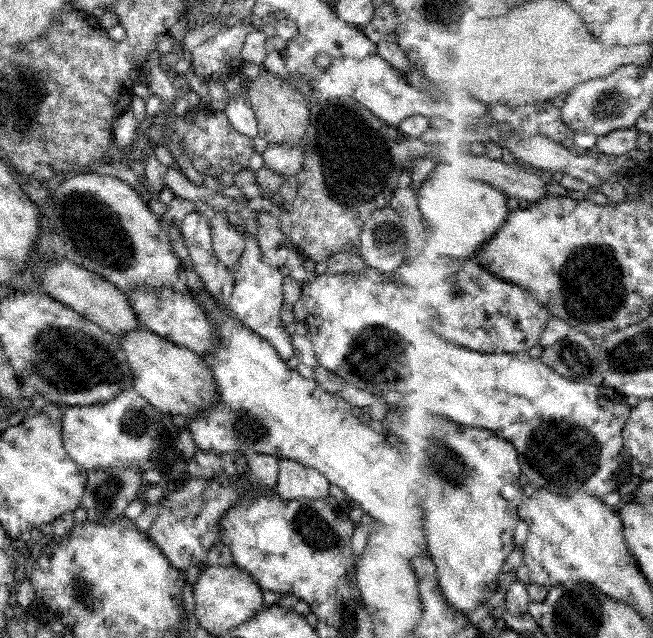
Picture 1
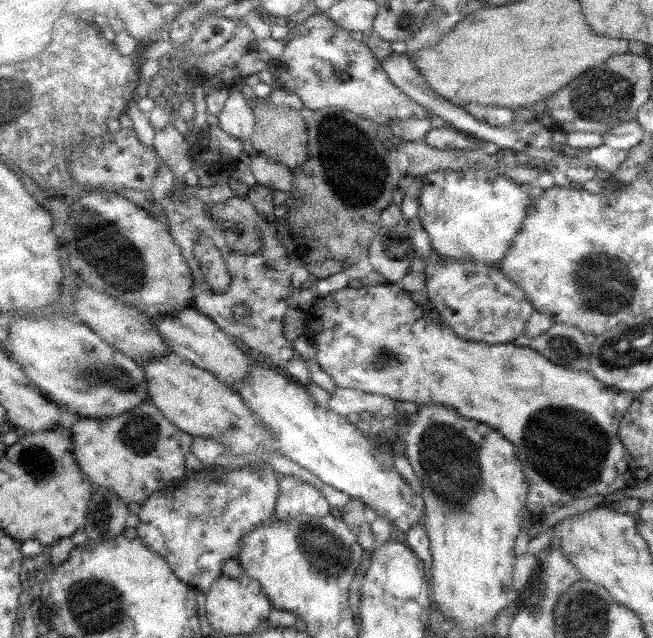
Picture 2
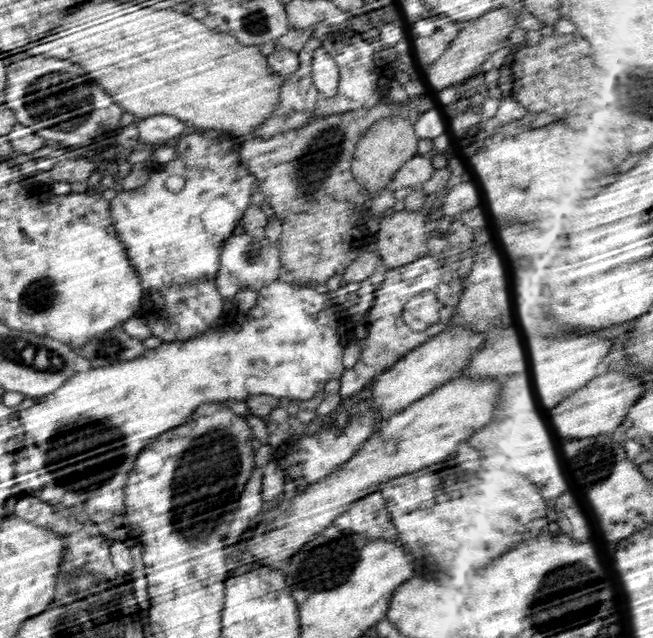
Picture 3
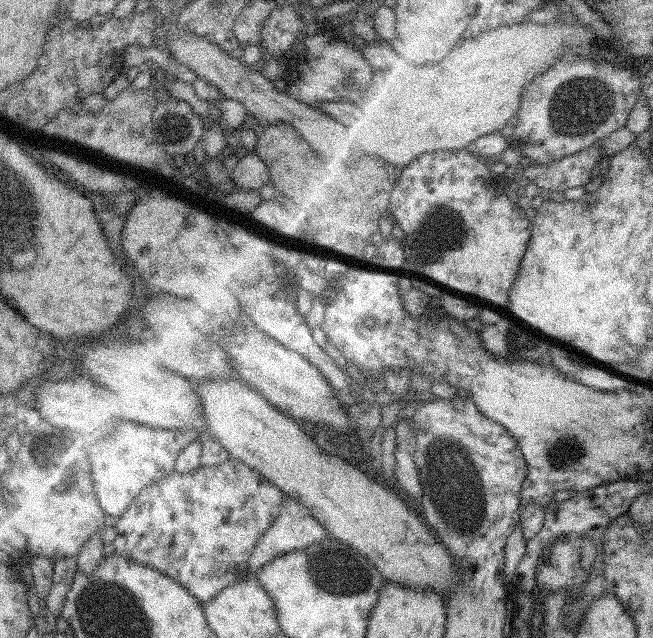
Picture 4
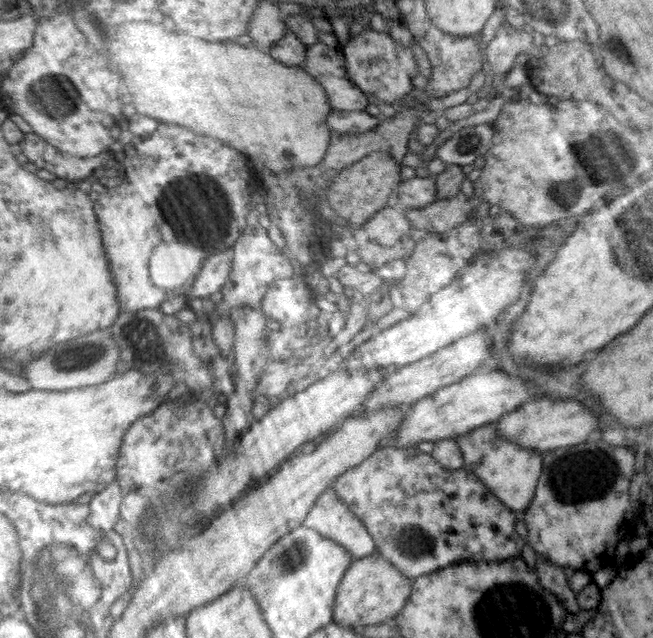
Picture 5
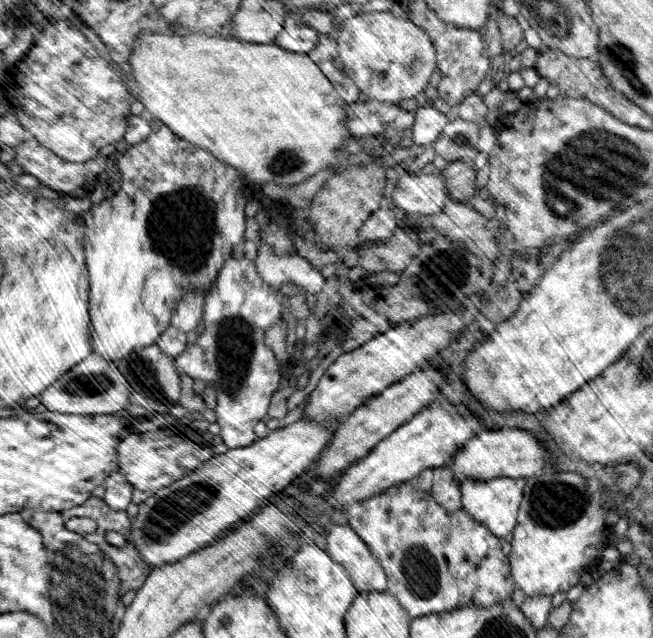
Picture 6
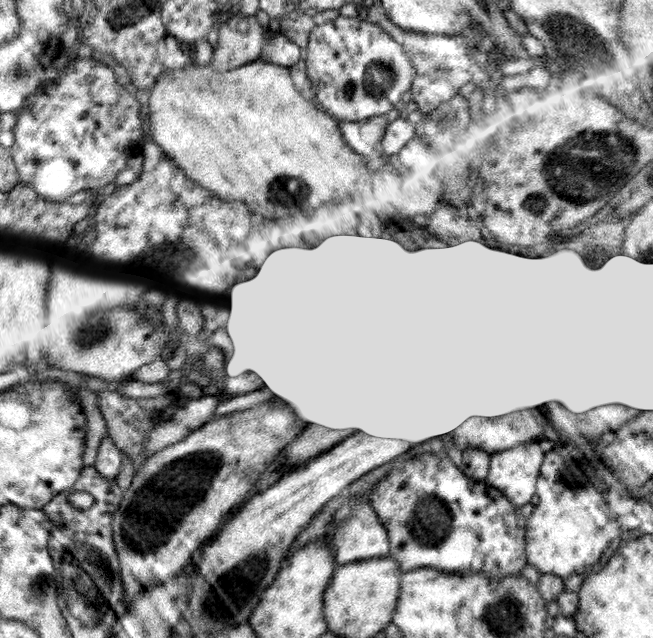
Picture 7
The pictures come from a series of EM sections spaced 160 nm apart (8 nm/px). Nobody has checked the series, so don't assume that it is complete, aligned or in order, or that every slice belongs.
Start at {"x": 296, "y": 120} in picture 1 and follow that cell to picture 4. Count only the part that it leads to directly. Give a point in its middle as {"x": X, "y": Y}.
{"x": 296, "y": 169}

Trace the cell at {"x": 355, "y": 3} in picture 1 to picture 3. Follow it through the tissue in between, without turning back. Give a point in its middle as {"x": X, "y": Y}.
{"x": 302, "y": 14}

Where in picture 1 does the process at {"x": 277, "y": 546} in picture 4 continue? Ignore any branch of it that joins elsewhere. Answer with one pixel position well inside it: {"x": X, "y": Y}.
{"x": 296, "y": 482}

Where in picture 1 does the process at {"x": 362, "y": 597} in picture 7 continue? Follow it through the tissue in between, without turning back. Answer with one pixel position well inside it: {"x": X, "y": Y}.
{"x": 226, "y": 597}

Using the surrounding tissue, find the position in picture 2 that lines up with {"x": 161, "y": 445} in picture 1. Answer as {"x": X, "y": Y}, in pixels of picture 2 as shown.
{"x": 160, "y": 452}

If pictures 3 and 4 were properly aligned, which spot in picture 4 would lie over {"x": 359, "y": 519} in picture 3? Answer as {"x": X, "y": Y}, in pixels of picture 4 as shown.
{"x": 297, "y": 516}

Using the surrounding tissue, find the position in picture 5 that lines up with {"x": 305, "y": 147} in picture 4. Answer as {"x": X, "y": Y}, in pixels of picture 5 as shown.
{"x": 354, "y": 160}

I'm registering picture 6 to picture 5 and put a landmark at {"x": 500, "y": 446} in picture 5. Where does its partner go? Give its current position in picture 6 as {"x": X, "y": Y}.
{"x": 494, "y": 471}

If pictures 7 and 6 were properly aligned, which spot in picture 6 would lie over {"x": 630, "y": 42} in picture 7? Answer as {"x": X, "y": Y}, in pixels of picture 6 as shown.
{"x": 612, "y": 31}

